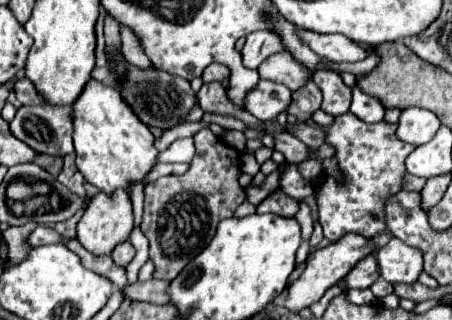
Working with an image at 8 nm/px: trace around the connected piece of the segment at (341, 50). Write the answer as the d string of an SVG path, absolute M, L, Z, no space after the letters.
M299 29L297 33L301 33L305 41L309 41L309 47L315 53L321 53L321 57L329 57L329 61L333 63L361 61L367 57L367 51L359 43L353 43L341 35L321 35L321 33L309 33L303 29Z

